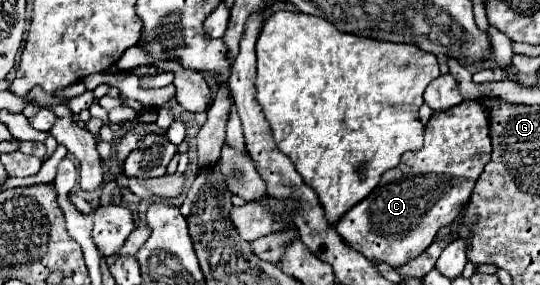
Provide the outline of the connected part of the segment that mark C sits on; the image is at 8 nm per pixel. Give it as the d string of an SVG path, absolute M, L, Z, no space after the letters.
M463 100L455 108L433 112L425 124L425 144L417 152L405 152L401 162L381 176L379 186L359 204L355 204L347 216L339 218L335 230L349 246L361 252L367 260L381 260L389 266L401 266L415 260L435 238L439 228L449 226L461 208L471 198L473 186L481 176L485 164L491 160L491 136L489 136L489 110L483 102Z

